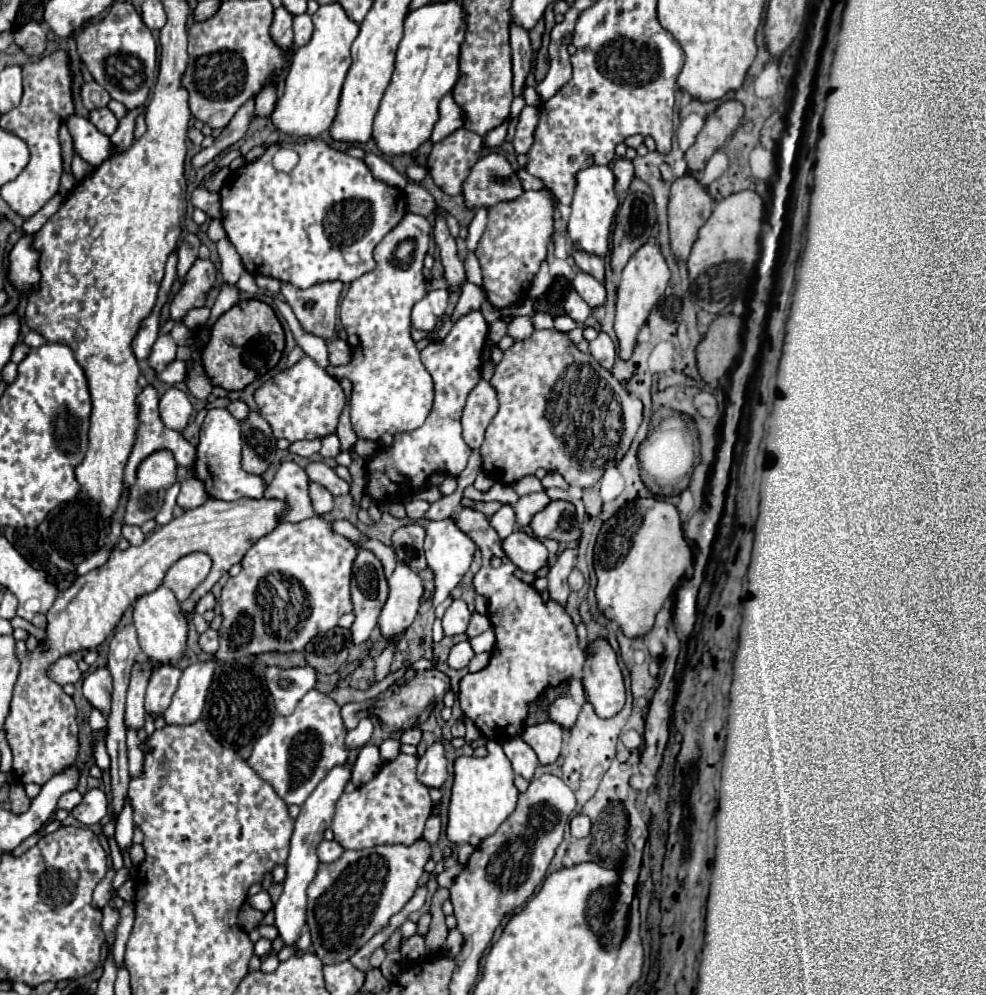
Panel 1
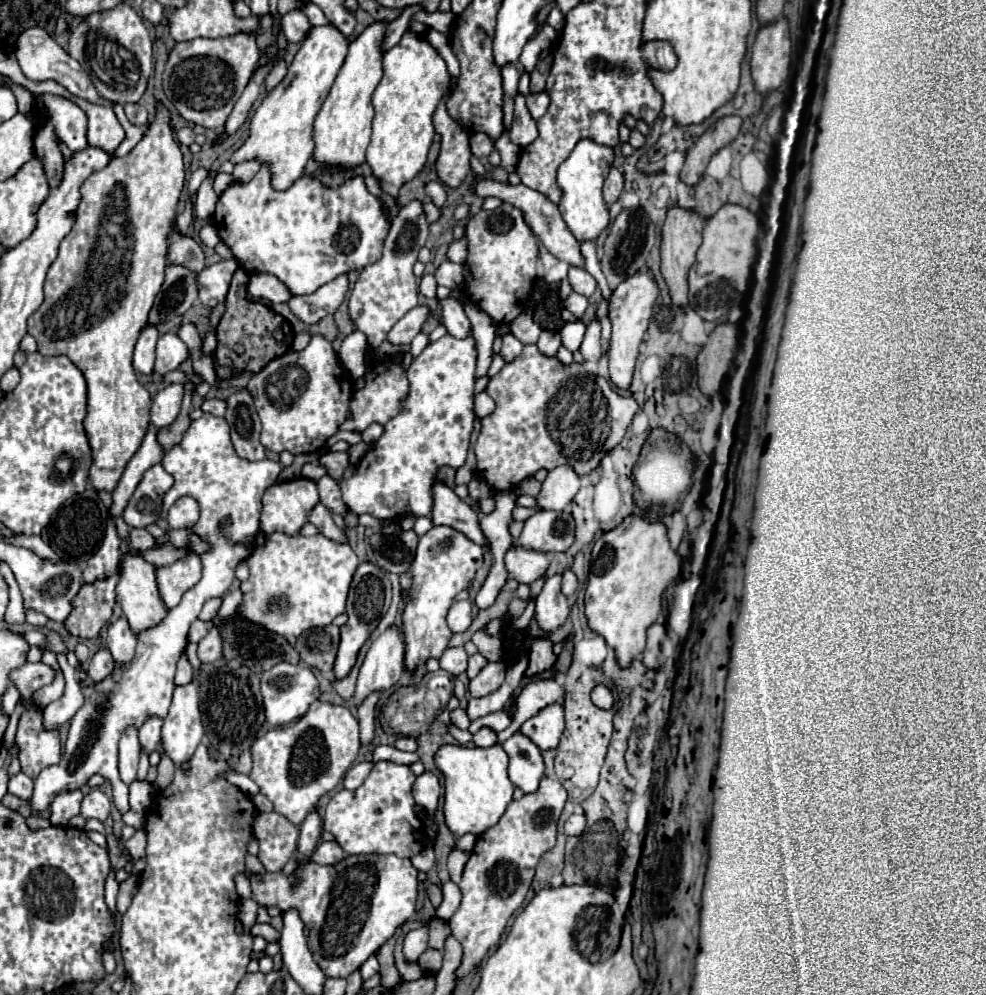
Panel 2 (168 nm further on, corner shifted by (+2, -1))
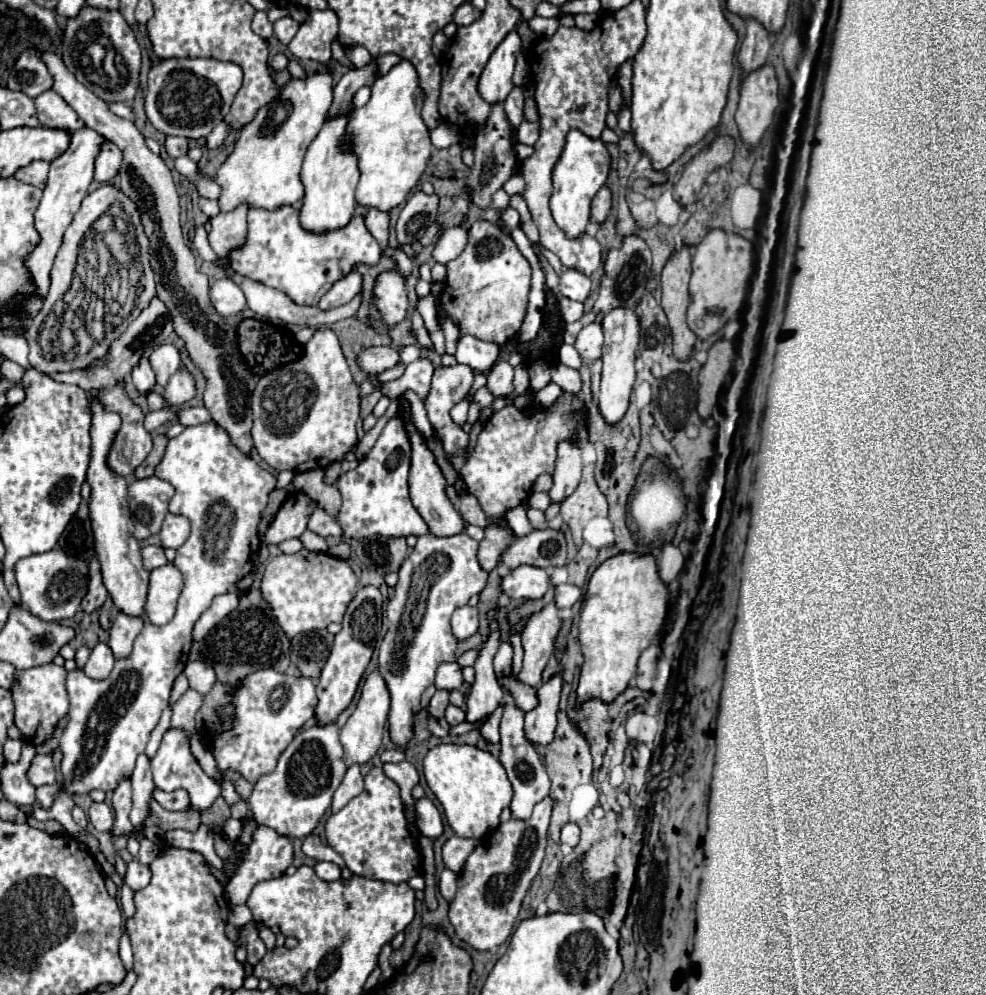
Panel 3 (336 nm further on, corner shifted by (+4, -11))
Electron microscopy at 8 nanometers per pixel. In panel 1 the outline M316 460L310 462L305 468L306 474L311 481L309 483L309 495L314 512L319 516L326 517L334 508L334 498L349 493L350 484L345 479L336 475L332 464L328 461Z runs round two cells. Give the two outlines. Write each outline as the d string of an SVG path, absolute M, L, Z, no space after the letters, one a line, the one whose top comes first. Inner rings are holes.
M313 460L308 467L305 468L310 481L322 485L324 489L332 493L333 497L349 493L350 484L348 484L345 479L341 479L341 477L336 475L334 466L330 464L328 467L328 465L326 465L328 461L326 460L318 461L322 463L316 463L316 460Z
M314 482L309 483L309 495L314 512L317 515L326 517L327 514L333 511L335 497L322 485Z

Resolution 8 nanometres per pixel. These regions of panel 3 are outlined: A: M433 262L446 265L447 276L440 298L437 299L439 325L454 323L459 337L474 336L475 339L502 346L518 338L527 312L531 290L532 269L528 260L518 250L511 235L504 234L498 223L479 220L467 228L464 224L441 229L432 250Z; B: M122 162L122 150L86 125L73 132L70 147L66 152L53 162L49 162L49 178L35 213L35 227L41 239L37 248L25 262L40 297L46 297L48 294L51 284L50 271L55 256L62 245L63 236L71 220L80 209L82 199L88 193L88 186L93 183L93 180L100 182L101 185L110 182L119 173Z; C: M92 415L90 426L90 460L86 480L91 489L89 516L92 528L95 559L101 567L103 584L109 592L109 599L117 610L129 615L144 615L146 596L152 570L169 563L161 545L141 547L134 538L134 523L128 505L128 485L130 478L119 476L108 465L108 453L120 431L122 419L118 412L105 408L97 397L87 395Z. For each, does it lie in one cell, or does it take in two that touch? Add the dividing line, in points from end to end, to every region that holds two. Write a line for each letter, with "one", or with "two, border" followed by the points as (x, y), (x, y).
A: two, border (469, 228), (467, 243), (461, 254), (445, 264)
B: two, border (106, 140), (100, 147), (94, 160), (93, 179)
C: two, border (141, 547), (142, 565), (148, 572)

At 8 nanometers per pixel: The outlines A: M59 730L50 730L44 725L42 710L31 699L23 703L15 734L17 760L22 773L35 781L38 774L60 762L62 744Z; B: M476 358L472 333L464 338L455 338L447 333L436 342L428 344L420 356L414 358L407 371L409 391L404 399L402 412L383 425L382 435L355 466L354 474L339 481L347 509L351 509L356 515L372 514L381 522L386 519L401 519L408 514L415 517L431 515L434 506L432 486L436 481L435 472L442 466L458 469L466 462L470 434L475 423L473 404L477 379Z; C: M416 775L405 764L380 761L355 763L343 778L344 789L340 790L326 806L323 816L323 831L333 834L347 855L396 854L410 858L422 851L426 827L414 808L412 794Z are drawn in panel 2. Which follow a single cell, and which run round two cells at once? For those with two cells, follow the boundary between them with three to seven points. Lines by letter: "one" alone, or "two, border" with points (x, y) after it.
A: one
B: one
C: two, border (373, 763), (368, 775), (358, 787), (344, 789)

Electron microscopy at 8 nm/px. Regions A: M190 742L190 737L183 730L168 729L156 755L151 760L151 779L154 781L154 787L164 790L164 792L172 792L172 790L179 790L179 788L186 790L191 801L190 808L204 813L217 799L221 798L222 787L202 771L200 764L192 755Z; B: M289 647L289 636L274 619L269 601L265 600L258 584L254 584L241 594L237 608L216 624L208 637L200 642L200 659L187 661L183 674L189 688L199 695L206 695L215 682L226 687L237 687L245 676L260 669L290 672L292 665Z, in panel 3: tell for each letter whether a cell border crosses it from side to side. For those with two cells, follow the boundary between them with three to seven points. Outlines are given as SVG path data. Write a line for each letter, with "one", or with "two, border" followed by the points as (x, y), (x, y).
A: one
B: two, border (200, 659), (205, 661), (214, 670), (217, 681)

